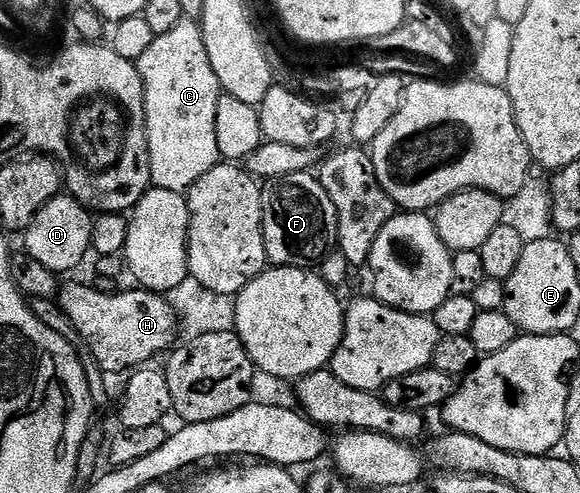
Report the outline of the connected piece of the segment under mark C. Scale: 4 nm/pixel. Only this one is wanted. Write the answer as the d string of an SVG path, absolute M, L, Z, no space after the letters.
M183 18L167 34L155 37L151 47L144 51L136 64L145 83L151 184L157 189L185 194L220 161L216 142L216 108L222 92L216 73L212 71L212 63L209 62L201 26L193 18Z

